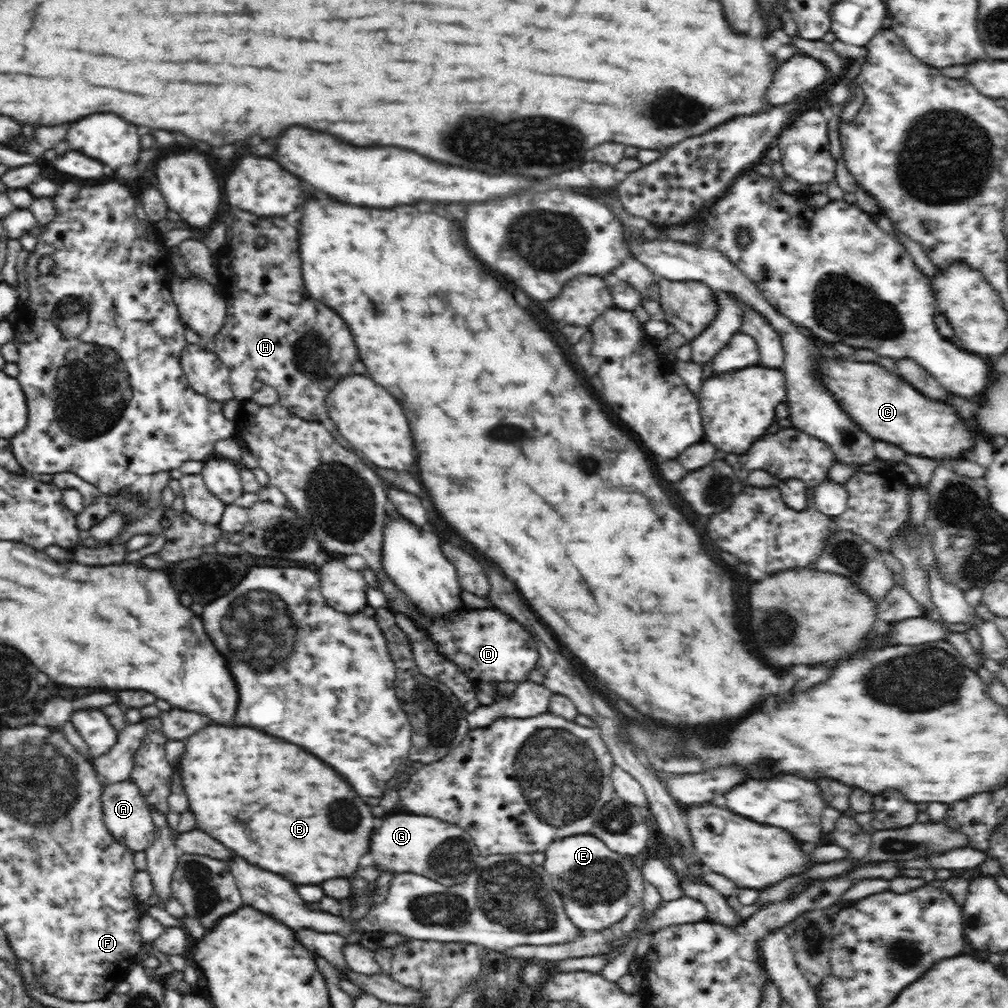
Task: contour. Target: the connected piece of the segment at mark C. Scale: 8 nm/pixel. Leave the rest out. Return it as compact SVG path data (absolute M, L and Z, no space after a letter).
M830 358L830 366L826 366L826 378L830 378L830 386L834 386L834 394L842 398L842 406L850 410L850 418L866 430L872 438L892 442L896 446L906 450L908 454L918 454L924 458L958 458L964 454L964 450L974 446L974 436L966 422L962 422L950 404L940 404L942 400L932 400L928 395L918 391L916 387L906 382L899 376L895 376L880 366L877 362L850 362L840 358Z

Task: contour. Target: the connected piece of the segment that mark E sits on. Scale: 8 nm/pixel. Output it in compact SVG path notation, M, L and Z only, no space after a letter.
M590 834L556 840L552 846L548 846L545 850L543 867L550 876L554 889L561 897L568 918L582 931L600 931L620 922L633 906L640 904L647 884L643 880L640 869L632 863L632 857L610 850L610 847L606 846L602 839L590 836Z

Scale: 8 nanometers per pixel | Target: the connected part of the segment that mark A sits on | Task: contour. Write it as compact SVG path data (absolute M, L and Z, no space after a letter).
M130 779L110 783L102 792L103 823L116 841L134 852L145 851L156 836L156 825L151 818L151 808L146 805L145 795Z

